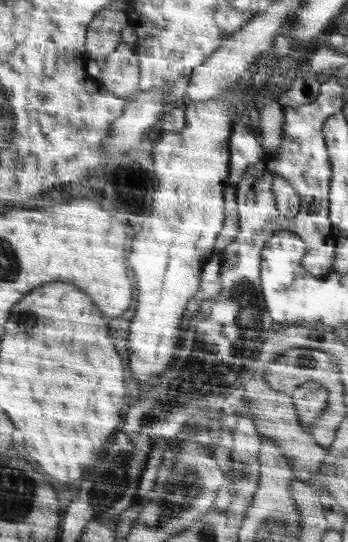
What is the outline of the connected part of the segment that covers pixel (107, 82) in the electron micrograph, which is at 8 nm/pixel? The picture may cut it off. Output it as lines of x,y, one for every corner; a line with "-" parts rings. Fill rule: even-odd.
121,42
101,64
101,82
112,95
131,100
140,91
137,54
128,45

